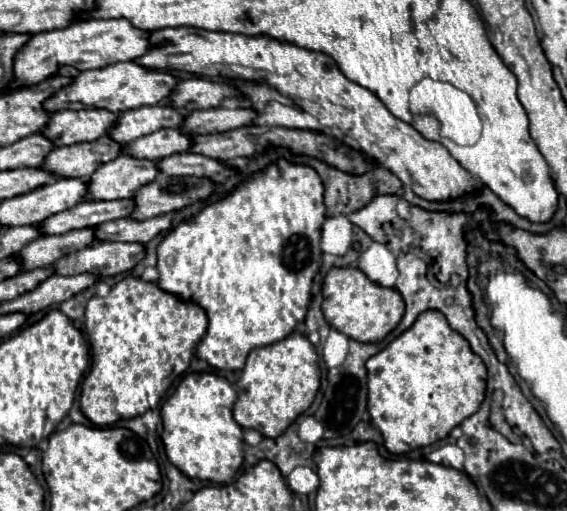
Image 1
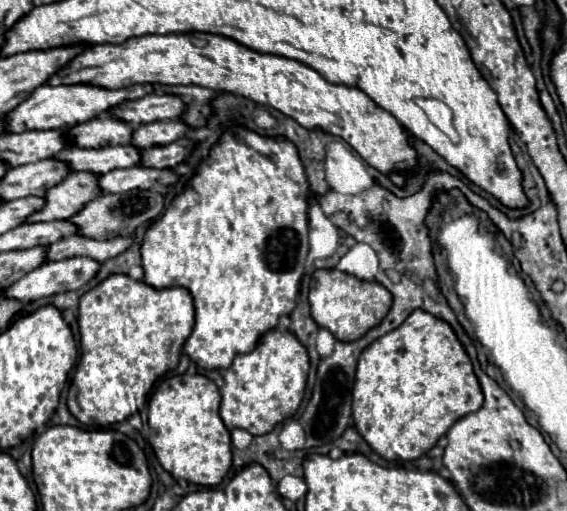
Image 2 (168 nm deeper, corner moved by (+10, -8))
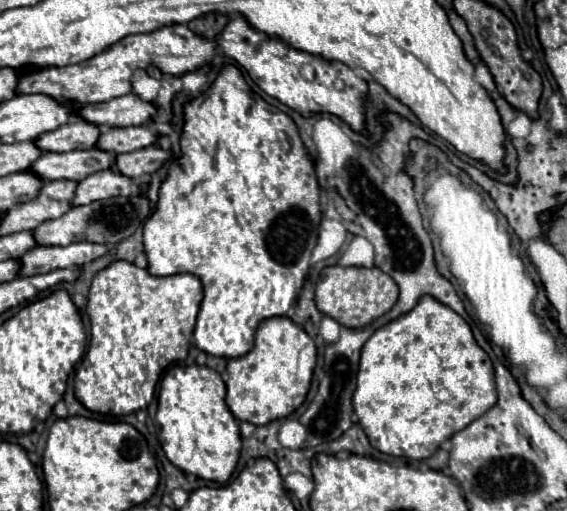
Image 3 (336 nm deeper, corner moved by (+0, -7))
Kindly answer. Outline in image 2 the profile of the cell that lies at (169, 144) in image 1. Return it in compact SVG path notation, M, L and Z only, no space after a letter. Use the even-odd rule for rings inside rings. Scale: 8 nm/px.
M133 144L127 146L105 146L97 150L83 150L83 148L65 148L59 152L57 158L67 160L73 170L85 170L95 174L107 174L115 168L133 168L141 164L141 150Z

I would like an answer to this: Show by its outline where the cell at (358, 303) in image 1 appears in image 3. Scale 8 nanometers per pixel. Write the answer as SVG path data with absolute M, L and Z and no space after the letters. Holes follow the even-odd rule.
M325 267L319 273L315 287L315 303L323 315L331 315L337 323L351 329L361 329L373 319L387 313L399 297L397 283L377 267Z

